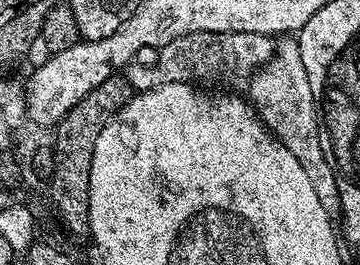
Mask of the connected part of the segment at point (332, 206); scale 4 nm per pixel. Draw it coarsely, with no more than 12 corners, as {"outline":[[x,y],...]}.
{"outline":[[297,38],[249,80],[267,131],[300,161],[324,213],[342,213],[320,149],[318,106]]}

